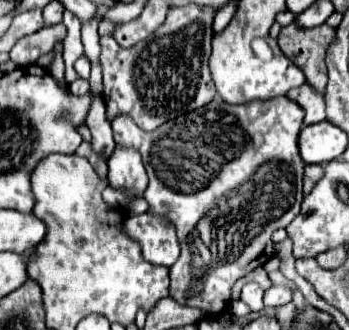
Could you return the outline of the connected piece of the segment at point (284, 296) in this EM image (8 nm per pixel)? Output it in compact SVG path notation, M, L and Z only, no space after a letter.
M271 286L269 290L265 290L265 296L263 296L265 306L283 306L287 302L291 302L291 290L289 288Z

